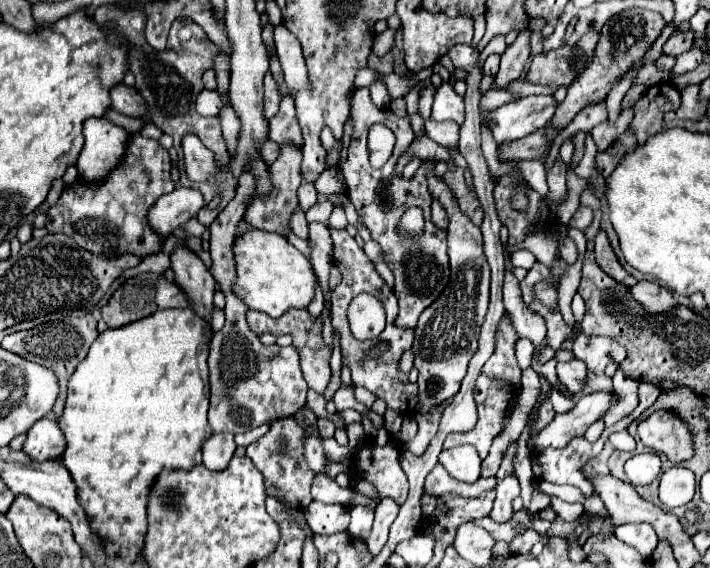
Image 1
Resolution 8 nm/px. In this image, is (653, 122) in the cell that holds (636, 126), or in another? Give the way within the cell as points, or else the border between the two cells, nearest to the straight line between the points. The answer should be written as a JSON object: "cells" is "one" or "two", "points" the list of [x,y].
{"cells":"one","points":[[645,123]]}

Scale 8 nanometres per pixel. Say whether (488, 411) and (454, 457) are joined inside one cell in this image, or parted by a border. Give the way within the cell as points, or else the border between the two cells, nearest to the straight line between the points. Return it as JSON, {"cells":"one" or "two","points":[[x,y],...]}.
{"cells":"two","points":[[442,449],[449,449],[462,445],[471,445],[477,449],[477,452],[479,453],[480,459],[482,461]]}

